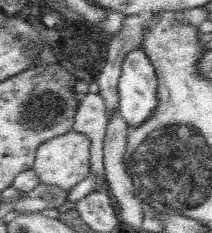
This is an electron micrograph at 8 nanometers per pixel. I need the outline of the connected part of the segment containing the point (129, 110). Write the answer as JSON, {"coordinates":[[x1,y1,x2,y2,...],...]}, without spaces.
{"coordinates":[[141,47,124,56,117,88,119,114,130,128,152,115,158,104,158,83,154,66]]}

